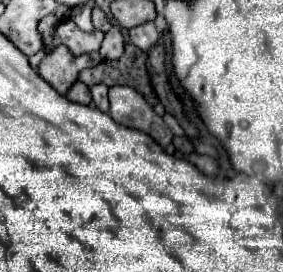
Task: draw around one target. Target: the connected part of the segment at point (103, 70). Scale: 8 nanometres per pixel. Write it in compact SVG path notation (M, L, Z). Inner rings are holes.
M131 43L125 47L125 53L119 59L101 61L91 69L83 69L79 73L79 81L87 83L87 87L93 87L97 83L105 83L107 87L131 85L139 89L151 105L157 103L157 95L151 87L149 73L147 73L147 53L139 51Z

